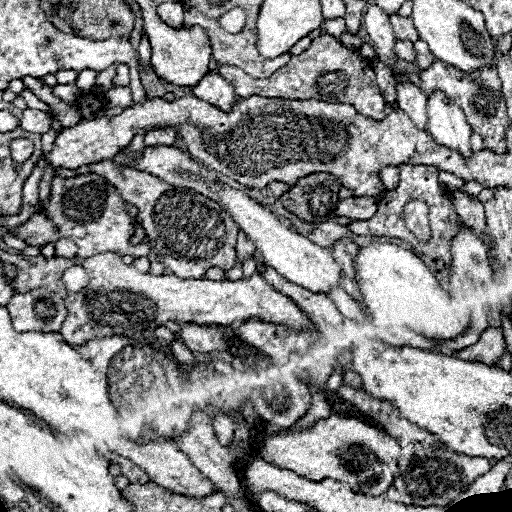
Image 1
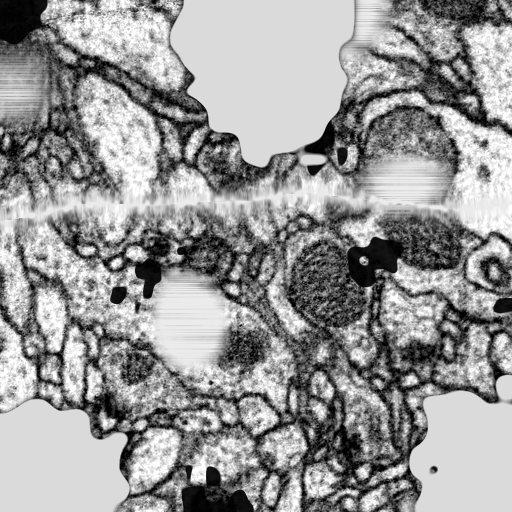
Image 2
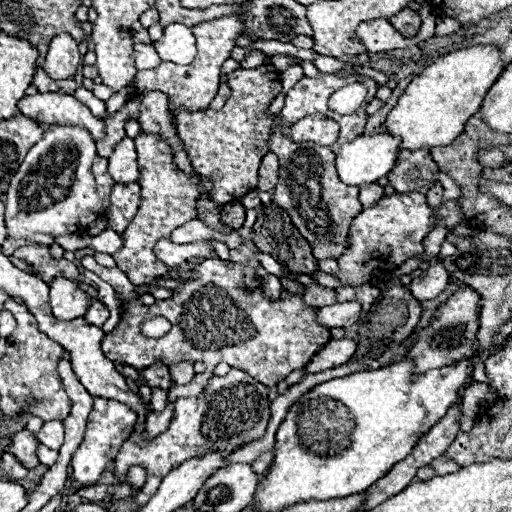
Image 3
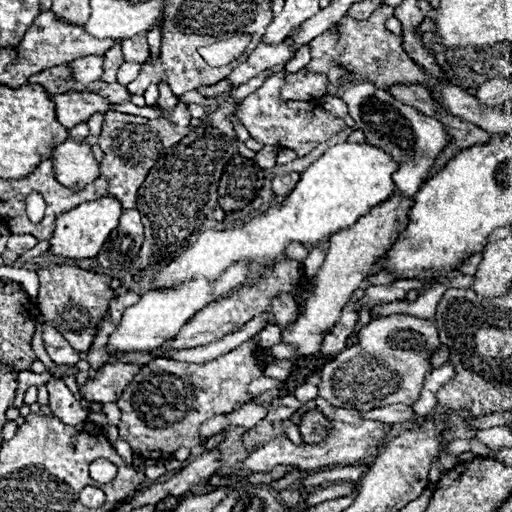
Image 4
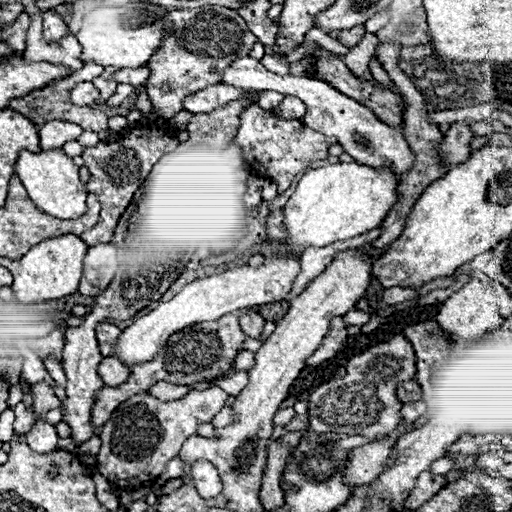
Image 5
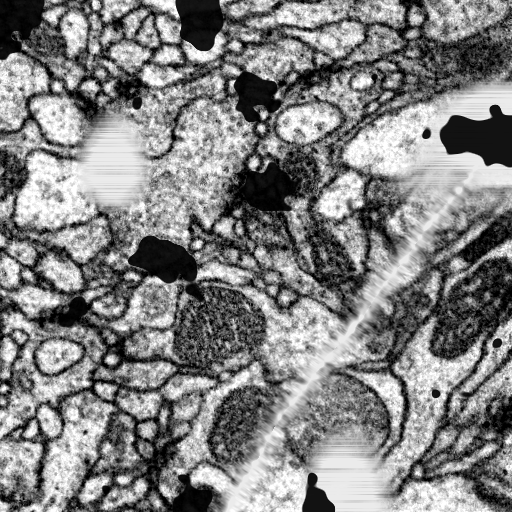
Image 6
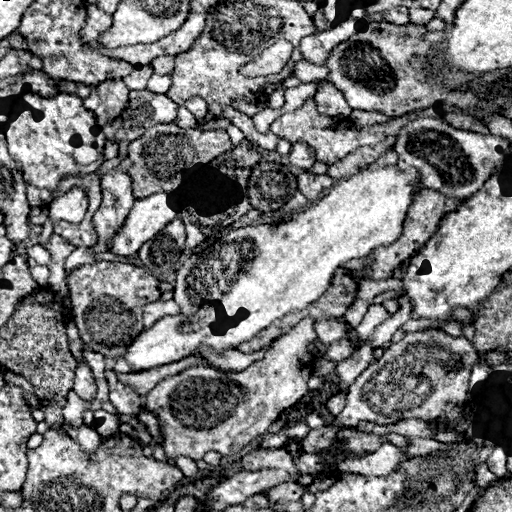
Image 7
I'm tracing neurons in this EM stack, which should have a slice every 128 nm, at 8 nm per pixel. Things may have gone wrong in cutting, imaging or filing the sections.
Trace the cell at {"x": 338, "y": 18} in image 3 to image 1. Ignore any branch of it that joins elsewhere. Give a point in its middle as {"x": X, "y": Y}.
{"x": 479, "y": 94}

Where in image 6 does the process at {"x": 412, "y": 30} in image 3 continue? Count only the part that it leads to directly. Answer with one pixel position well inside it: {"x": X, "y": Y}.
{"x": 380, "y": 40}

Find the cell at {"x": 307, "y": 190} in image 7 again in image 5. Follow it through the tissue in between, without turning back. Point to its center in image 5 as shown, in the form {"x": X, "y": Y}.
{"x": 275, "y": 220}

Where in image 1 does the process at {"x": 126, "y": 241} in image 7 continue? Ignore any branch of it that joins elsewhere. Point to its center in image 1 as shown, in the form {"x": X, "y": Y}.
{"x": 181, "y": 57}

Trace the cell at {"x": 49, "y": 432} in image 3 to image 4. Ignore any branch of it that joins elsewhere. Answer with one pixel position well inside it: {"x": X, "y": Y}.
{"x": 68, "y": 409}

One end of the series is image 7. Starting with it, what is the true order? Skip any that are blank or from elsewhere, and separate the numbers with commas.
7, 4, 5, 1, 2, 6, 3

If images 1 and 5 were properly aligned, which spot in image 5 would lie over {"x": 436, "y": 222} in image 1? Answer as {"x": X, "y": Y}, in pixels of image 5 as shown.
{"x": 302, "y": 131}

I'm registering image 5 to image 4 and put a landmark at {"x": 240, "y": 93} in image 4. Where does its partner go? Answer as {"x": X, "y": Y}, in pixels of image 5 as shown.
{"x": 222, "y": 122}

